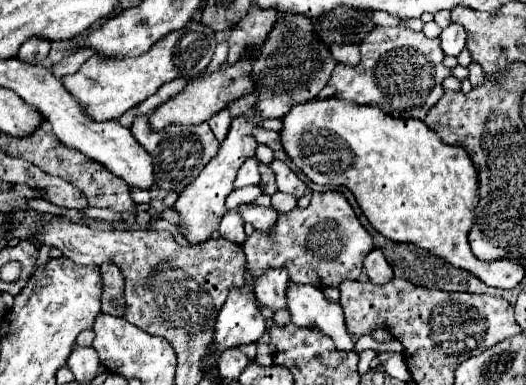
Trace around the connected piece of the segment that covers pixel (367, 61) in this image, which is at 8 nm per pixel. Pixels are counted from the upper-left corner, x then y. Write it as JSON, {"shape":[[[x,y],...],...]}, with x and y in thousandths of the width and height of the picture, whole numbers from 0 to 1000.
{"shape":[[[717,70],[702,101],[683,117],[683,174],[637,174],[625,221],[641,226],[641,257],[683,273],[728,278],[736,299],[759,309],[808,309],[812,288],[842,252],[842,205],[857,200],[857,179],[842,169],[846,138],[835,101],[812,101],[804,86],[770,70]]]}

